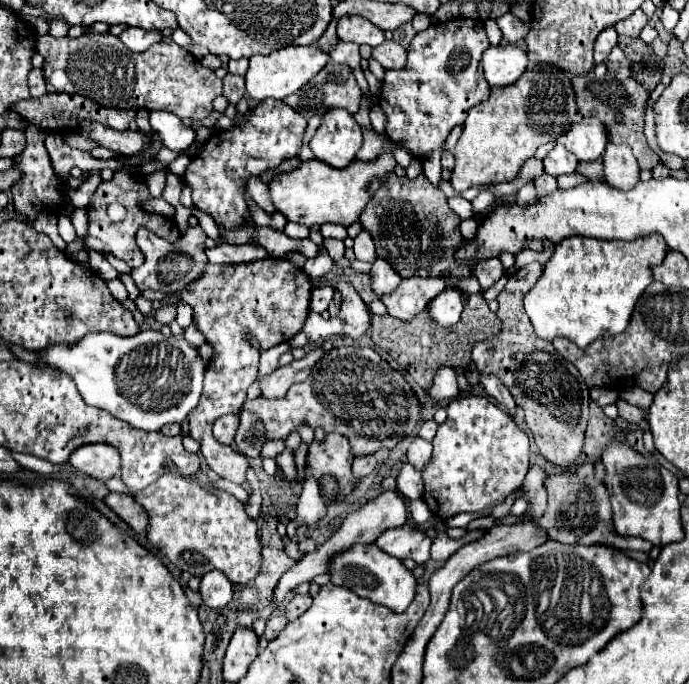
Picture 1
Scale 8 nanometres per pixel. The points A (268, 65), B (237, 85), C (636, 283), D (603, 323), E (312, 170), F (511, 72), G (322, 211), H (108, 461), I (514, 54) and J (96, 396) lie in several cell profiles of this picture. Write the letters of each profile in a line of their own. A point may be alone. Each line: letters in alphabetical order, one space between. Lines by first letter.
A
B
C D
E G
F I
H
J

